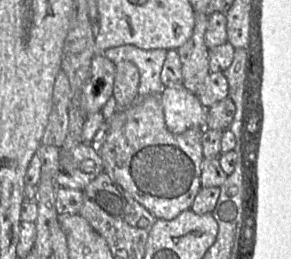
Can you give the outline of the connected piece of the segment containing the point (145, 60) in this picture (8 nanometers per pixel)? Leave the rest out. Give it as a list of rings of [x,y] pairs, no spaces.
[[[134,45],[110,48],[101,55],[114,63],[122,61],[134,64],[139,72],[138,99],[161,94],[166,88],[160,78],[168,50],[143,50]]]

